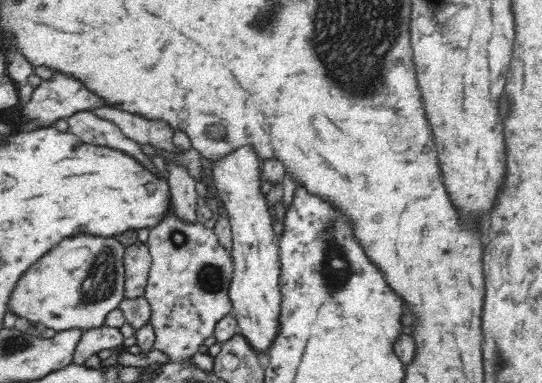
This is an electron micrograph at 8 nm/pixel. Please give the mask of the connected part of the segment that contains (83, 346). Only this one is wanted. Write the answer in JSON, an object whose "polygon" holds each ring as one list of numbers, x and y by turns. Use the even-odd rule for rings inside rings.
{"polygon":[[106,325,83,331,76,346,72,364,83,365,86,359,96,356,101,350,111,350,123,344,123,335,119,328]]}

